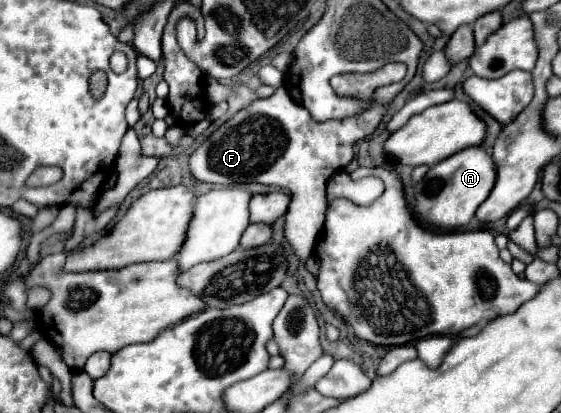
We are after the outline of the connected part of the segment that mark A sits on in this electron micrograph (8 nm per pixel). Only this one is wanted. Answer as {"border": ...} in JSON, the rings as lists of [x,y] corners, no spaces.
{"border":[[[471,146],[447,160],[431,166],[423,180],[415,186],[413,214],[427,228],[455,230],[469,224],[479,204],[489,196],[495,182],[495,166],[489,152],[483,146]]]}

